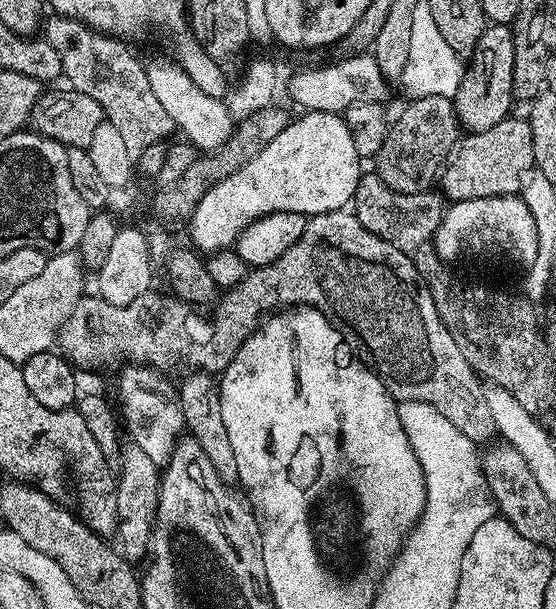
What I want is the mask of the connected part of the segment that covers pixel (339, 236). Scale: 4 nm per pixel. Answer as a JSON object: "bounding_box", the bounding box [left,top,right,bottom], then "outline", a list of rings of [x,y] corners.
{"bounding_box":[58,210,496,446],"outline":[[[340,210],[310,217],[305,226],[305,234],[301,234],[301,238],[297,238],[297,242],[293,242],[293,246],[289,246],[289,250],[285,250],[285,254],[281,254],[277,262],[269,262],[263,268],[251,268],[242,282],[220,295],[214,305],[215,313],[211,320],[206,320],[199,313],[202,311],[173,294],[162,296],[155,291],[149,290],[133,298],[133,302],[123,308],[105,302],[98,294],[84,295],[65,323],[59,326],[58,351],[79,370],[111,368],[114,364],[123,366],[130,362],[158,368],[164,374],[171,374],[174,368],[222,374],[229,362],[233,362],[237,350],[241,350],[241,346],[259,329],[265,318],[284,306],[306,306],[315,308],[332,321],[338,322],[363,343],[363,348],[367,351],[366,363],[374,368],[396,401],[412,400],[433,406],[477,446],[496,439],[495,423],[489,405],[485,402],[484,385],[469,362],[465,362],[465,354],[461,354],[457,342],[453,342],[453,334],[449,334],[445,322],[441,322],[441,314],[433,302],[433,294],[429,294],[427,284],[419,278],[411,259],[401,254],[397,246],[365,230],[354,211]]]}

